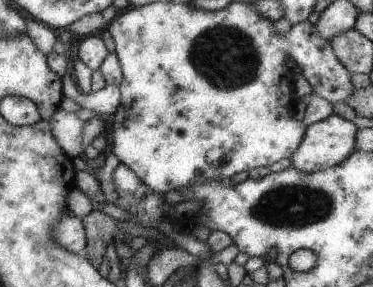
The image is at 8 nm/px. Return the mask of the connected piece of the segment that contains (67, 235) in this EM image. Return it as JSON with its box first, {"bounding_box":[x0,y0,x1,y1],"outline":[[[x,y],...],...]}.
{"bounding_box":[52,213,88,254],"outline":[[[71,213],[64,214],[64,217],[52,227],[56,241],[63,248],[77,254],[86,250],[88,238],[82,218],[77,218]]]}

